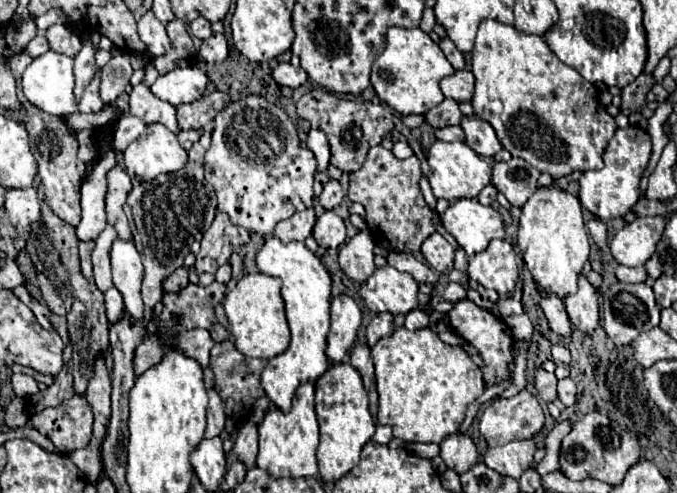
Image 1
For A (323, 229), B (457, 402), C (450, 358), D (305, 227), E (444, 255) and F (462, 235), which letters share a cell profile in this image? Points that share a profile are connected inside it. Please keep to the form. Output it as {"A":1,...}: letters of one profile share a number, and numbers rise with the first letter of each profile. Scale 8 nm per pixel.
{"A":1,"B":2,"C":2,"D":3,"E":4,"F":5}

